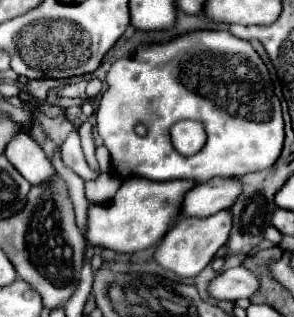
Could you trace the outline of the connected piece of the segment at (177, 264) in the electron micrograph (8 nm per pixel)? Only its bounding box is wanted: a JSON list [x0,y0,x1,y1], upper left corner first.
[154,210,232,278]

